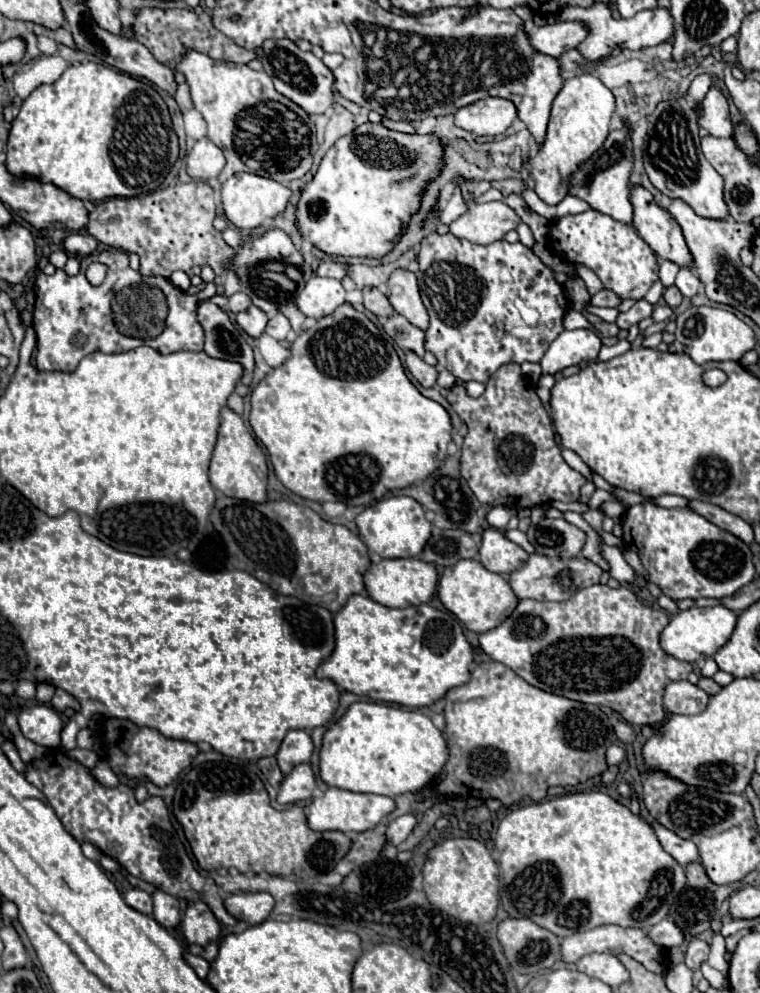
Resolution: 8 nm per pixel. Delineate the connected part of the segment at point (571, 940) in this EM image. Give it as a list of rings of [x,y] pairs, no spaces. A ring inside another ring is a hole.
[[[597,926],[593,930],[587,932],[577,932],[571,934],[569,938],[561,940],[561,958],[563,962],[577,962],[581,956],[585,954],[593,954],[593,952],[605,952],[605,954],[627,954],[633,960],[637,960],[639,964],[643,964],[647,970],[655,972],[655,974],[665,974],[665,958],[663,958],[663,950],[655,944],[651,944],[651,940],[647,938],[647,932],[641,928],[621,928],[621,926]]]

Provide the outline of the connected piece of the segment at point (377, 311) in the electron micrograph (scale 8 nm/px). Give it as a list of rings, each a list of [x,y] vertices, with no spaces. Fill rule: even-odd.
[[[363,288],[363,306],[381,320],[391,318],[395,314],[389,300],[377,288]]]

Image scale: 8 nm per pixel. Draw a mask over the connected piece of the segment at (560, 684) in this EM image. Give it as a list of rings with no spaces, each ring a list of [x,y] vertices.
[[[595,584],[579,590],[565,602],[537,602],[537,600],[519,600],[517,608],[509,618],[505,618],[497,628],[479,634],[481,650],[509,666],[515,674],[519,674],[531,686],[551,692],[569,700],[607,706],[623,716],[631,726],[659,724],[665,718],[665,710],[661,704],[663,688],[673,680],[685,680],[693,666],[689,662],[681,662],[665,654],[659,646],[659,634],[667,626],[667,614],[657,606],[643,606],[637,596],[619,586],[609,588],[603,584]]]

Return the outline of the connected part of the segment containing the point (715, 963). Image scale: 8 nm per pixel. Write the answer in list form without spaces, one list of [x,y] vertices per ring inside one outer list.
[[[713,934],[711,938],[711,954],[709,954],[709,960],[707,964],[723,974],[727,974],[727,960],[725,960],[725,938],[721,934]]]

